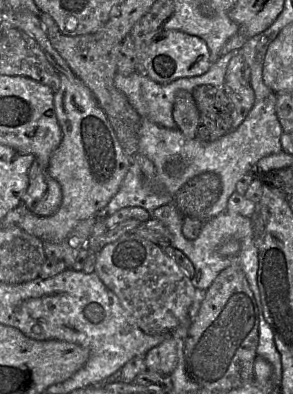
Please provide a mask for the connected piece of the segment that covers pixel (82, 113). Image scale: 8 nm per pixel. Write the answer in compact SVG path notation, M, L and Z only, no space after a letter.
M60 75L59 89L54 93L54 108L62 131L62 140L50 157L46 174L55 179L62 189L62 203L58 211L51 216L37 216L33 212L23 215L17 226L43 242L61 242L81 221L98 217L101 211L119 191L131 165L131 159L124 152L105 112L99 106L90 89L78 78Z

